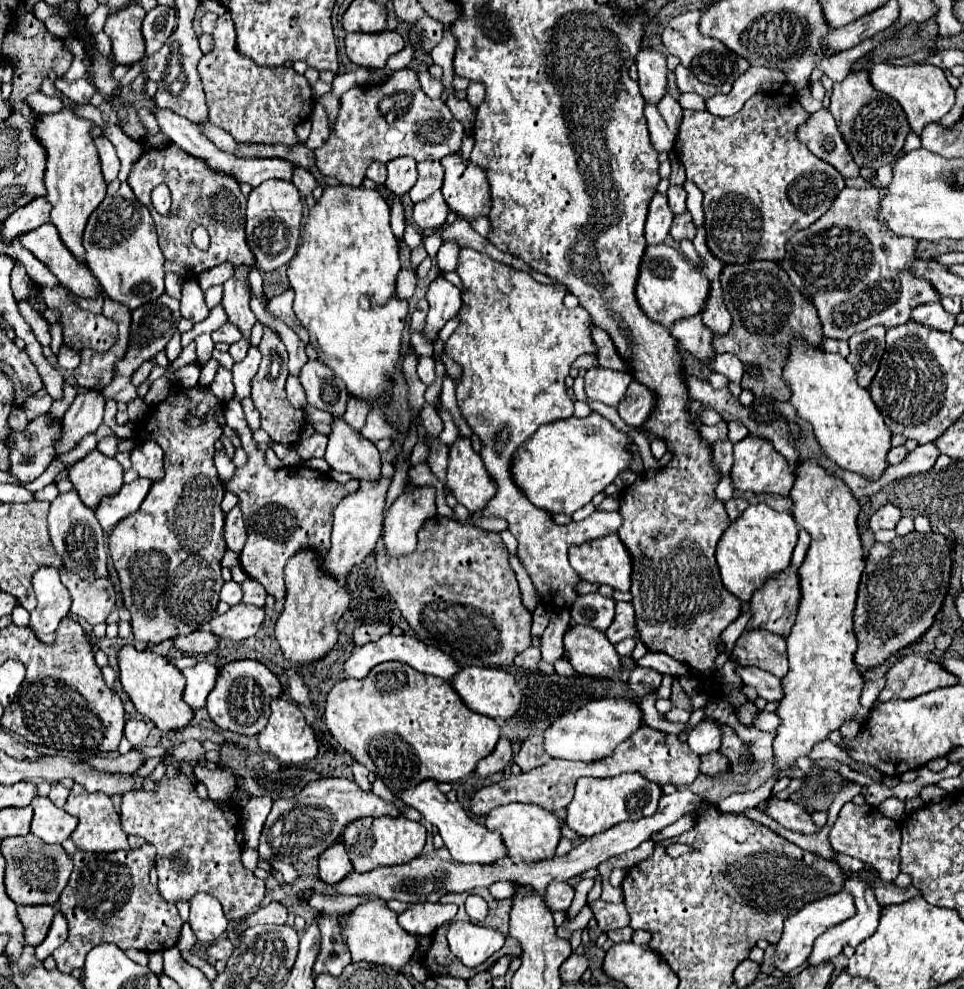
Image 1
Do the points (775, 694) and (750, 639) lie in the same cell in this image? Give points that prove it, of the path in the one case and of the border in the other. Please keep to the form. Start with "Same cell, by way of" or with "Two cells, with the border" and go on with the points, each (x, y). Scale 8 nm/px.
Two cells, with the border (731, 654), (739, 661), (739, 664), (759, 667), (761, 670), (766, 670), (773, 674), (773, 676), (781, 679)

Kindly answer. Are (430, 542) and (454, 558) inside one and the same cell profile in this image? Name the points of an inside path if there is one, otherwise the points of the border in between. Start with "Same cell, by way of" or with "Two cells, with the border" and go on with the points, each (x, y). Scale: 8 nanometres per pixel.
Same cell, by way of (442, 549)

